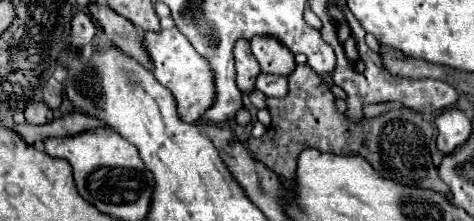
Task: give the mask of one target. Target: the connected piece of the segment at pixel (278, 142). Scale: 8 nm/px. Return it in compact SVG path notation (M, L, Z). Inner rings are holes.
M296 65L292 75L288 75L288 81L290 89L286 97L266 99L268 111L272 115L268 131L258 139L248 139L248 149L254 159L262 161L268 169L282 175L284 179L294 179L298 151L304 147L316 147L324 153L364 155L372 163L372 167L378 167L380 175L396 179L400 183L428 187L446 193L448 199L452 199L448 185L438 177L438 169L432 163L428 145L434 135L434 127L422 117L422 113L416 113L412 109L394 109L374 119L366 119L364 131L362 125L348 123L348 119L338 113L334 95L330 93L328 85L308 65Z

